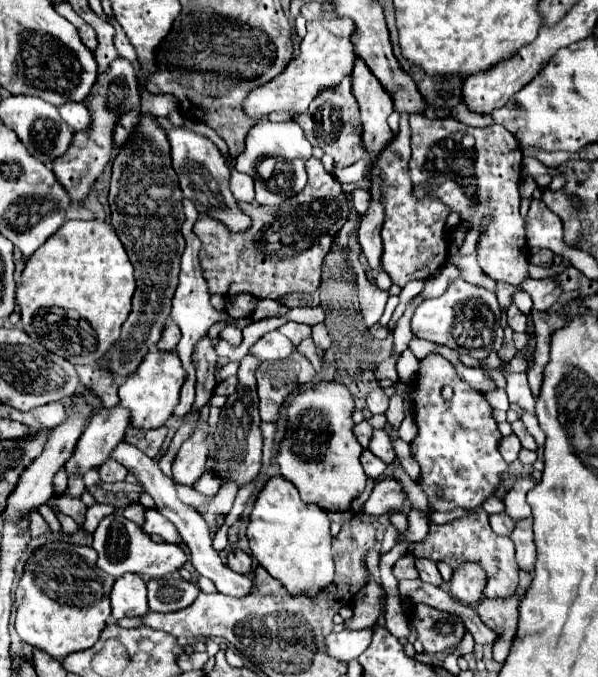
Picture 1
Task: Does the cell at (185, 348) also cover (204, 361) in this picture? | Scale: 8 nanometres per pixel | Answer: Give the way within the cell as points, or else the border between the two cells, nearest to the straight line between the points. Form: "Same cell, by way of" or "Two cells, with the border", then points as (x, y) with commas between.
Two cells, with the border (192, 409), (196, 397), (197, 382), (196, 367), (193, 363), (194, 348), (197, 346), (197, 343), (201, 341), (201, 339), (208, 337)

